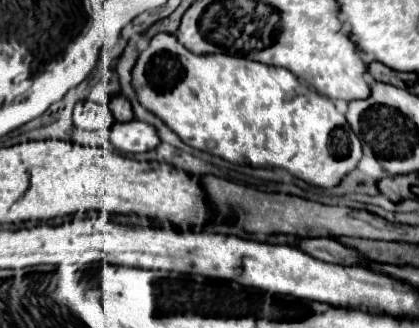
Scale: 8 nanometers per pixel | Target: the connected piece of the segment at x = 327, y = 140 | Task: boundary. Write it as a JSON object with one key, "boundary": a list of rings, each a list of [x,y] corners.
{"boundary":[[[155,34],[149,46],[139,54],[133,68],[133,86],[139,102],[159,116],[185,144],[215,154],[233,164],[255,168],[283,168],[295,178],[333,188],[343,176],[357,168],[361,160],[361,142],[337,112],[335,104],[301,84],[289,70],[227,54],[193,54],[171,34]]]}

